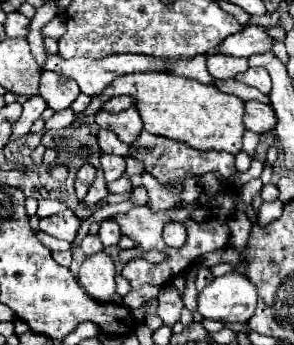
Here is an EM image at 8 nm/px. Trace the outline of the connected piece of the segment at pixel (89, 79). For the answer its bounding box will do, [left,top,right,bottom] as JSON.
[42,54,164,96]

